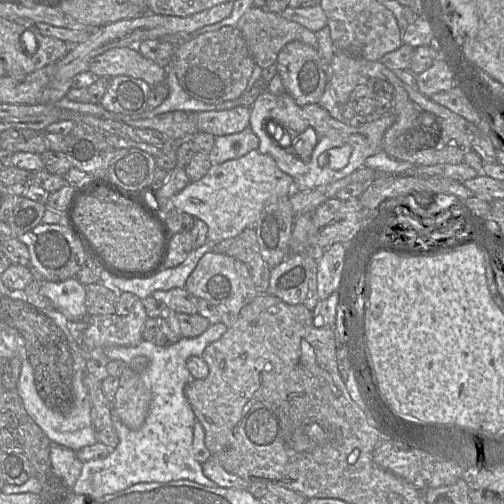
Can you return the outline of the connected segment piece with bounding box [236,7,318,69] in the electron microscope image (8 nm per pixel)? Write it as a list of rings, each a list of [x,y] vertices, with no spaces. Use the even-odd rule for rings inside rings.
[[[249,8],[240,17],[236,27],[245,39],[254,63],[261,69],[274,64],[280,50],[289,42],[299,41],[315,49],[318,46],[315,32],[296,22],[289,21],[277,13],[267,11],[266,8]]]

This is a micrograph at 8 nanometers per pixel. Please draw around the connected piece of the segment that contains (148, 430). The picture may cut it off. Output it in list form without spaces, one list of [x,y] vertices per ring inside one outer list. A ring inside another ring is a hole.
[[[222,322],[210,324],[201,335],[192,338],[182,337],[167,347],[158,346],[153,341],[142,340],[137,346],[110,346],[104,349],[108,360],[122,361],[126,365],[137,356],[149,358],[149,367],[138,375],[151,392],[151,404],[145,422],[138,430],[129,429],[112,412],[112,422],[119,443],[105,458],[83,463],[76,457],[76,451],[57,443],[50,443],[52,470],[73,494],[101,498],[137,483],[163,483],[175,480],[190,480],[208,487],[218,486],[204,475],[202,464],[193,456],[193,426],[196,417],[185,396],[185,387],[193,379],[186,362],[192,356],[201,356],[205,348],[221,338],[227,328]]]

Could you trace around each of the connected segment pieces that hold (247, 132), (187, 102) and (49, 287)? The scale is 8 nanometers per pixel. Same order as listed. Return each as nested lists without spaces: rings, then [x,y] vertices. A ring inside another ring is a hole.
[[[247,126],[237,133],[215,136],[214,147],[208,155],[211,165],[218,165],[227,160],[241,158],[251,150],[257,150],[258,146],[258,137]]]
[[[171,59],[171,63],[165,67],[165,71],[166,71],[166,83],[169,88],[168,97],[163,101],[162,104],[157,106],[155,109],[152,109],[150,111],[144,111],[140,114],[132,114],[132,115],[140,115],[140,118],[152,118],[161,113],[166,113],[166,112],[171,112],[171,111],[184,111],[184,112],[222,111],[222,110],[232,109],[237,106],[241,106],[239,104],[238,98],[234,100],[224,101],[218,104],[211,105],[211,104],[205,104],[204,102],[201,102],[191,97],[179,84],[175,70],[172,66],[172,59]]]
[[[76,277],[60,282],[43,281],[41,294],[59,311],[69,322],[86,320],[87,313],[86,293]]]

